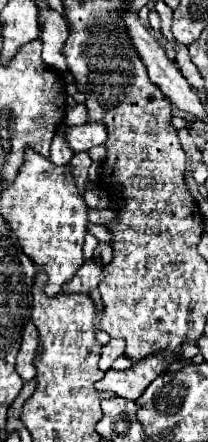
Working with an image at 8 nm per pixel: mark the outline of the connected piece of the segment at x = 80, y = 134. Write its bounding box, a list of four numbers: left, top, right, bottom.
[65,122,107,152]

